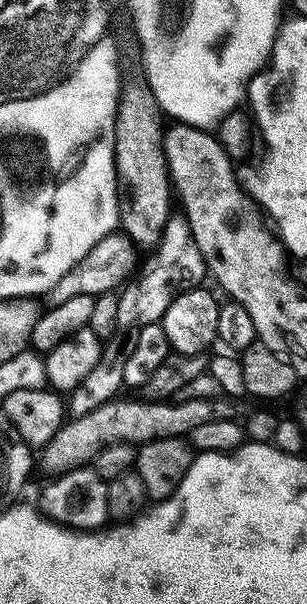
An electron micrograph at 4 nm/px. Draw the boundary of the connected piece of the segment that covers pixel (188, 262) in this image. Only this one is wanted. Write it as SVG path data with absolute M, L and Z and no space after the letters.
M171 221L167 224L161 233L160 243L150 255L153 256L146 261L145 272L142 273L137 287L126 286L117 295L117 331L112 340L104 344L100 361L95 365L95 369L91 369L83 386L77 387L68 396L67 407L74 416L91 413L91 409L118 398L120 391L117 390L122 390L123 387L123 365L127 357L131 357L135 340L139 337L137 328L160 323L167 313L167 305L171 305L177 295L183 291L192 291L194 287L200 287L206 282L205 258L203 253L199 253L199 245L195 245L195 237L189 234L184 222Z

